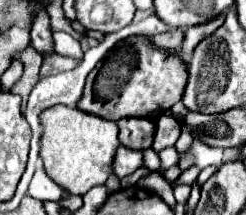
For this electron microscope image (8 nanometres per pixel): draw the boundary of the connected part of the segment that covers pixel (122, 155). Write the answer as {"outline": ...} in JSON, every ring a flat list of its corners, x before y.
{"outline":[[121,146,117,150,117,156,115,156,115,162,113,162,113,172,115,176,121,180,129,174,133,174,137,168,143,166,143,152,137,152,137,150,127,150,125,146]]}

